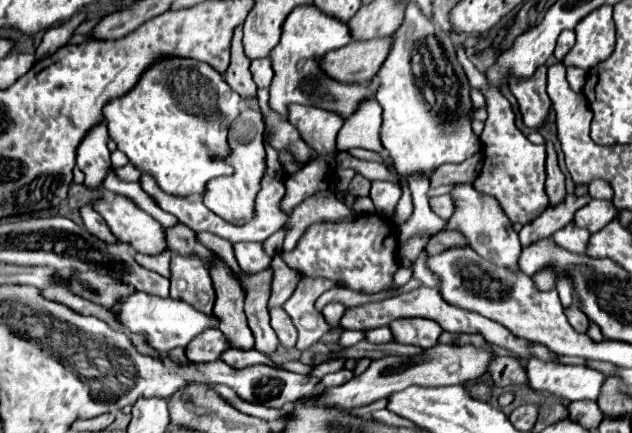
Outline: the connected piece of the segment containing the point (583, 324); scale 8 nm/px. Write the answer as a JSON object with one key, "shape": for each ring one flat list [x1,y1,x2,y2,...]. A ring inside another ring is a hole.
{"shape":[[572,305,570,309,566,309,566,317,568,317,570,325,572,325,578,333,586,333,586,331,588,331,590,321,588,321,588,317,578,309,578,305]]}

